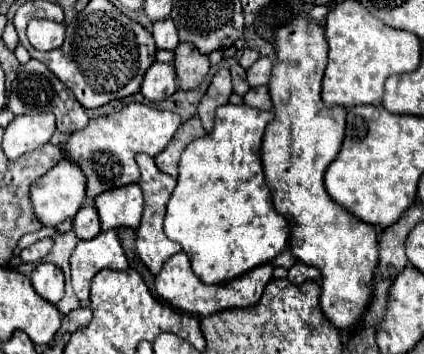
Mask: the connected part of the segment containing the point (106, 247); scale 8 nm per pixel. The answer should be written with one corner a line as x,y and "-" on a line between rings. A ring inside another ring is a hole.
115,230
101,232
93,240
77,242
77,246
71,254
71,282
73,282
75,296
83,304
87,304
91,278
99,270
103,270
103,268
125,270
127,266
129,264
127,264
125,252
119,244

